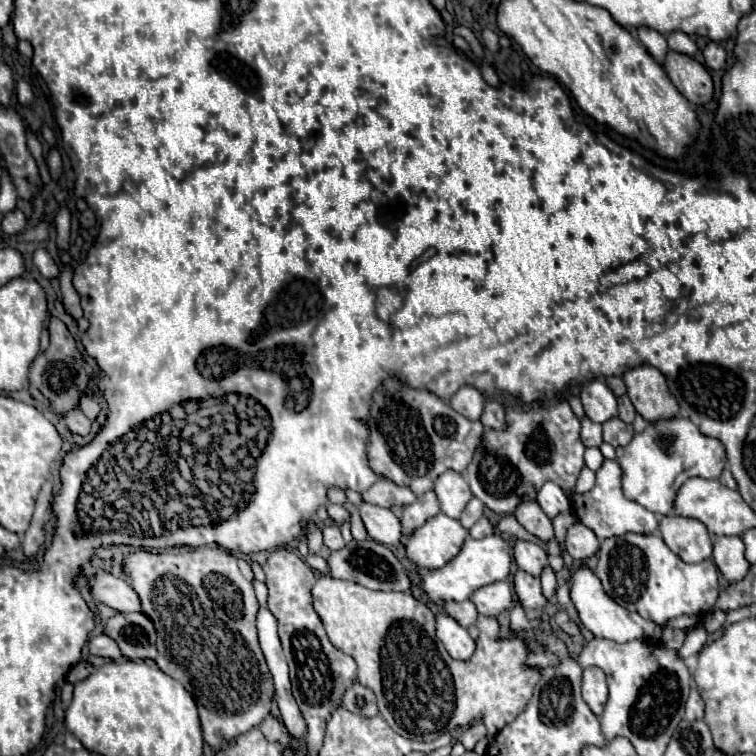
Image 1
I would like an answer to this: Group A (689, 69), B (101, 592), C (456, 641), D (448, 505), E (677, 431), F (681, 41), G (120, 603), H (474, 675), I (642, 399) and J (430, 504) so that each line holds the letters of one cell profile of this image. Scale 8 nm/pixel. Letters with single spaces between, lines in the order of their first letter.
A
B G
C
D
E
F
H
I
J

